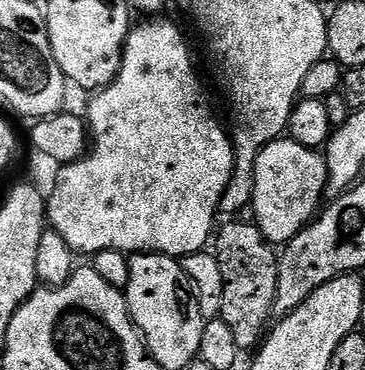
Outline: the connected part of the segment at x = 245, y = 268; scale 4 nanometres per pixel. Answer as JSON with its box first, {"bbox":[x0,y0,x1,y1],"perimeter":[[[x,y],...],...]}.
{"bbox":[216,222,279,350],"perimeter":[[[242,222],[223,223],[226,225],[223,228],[221,225],[216,232],[216,255],[220,262],[220,274],[224,274],[224,306],[220,318],[228,330],[232,330],[239,350],[254,350],[267,335],[270,316],[274,312],[279,253],[275,245],[264,238],[257,224],[238,223]]]}

